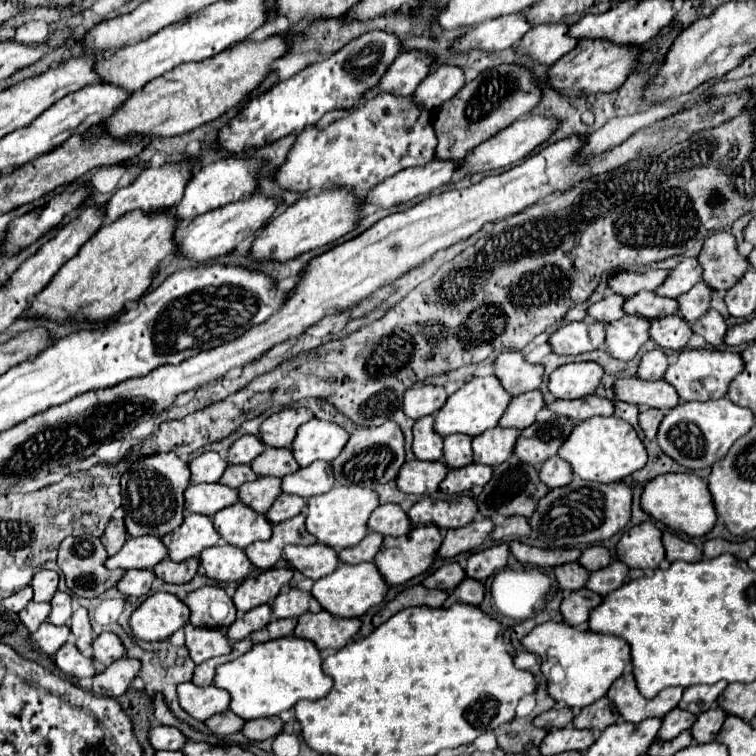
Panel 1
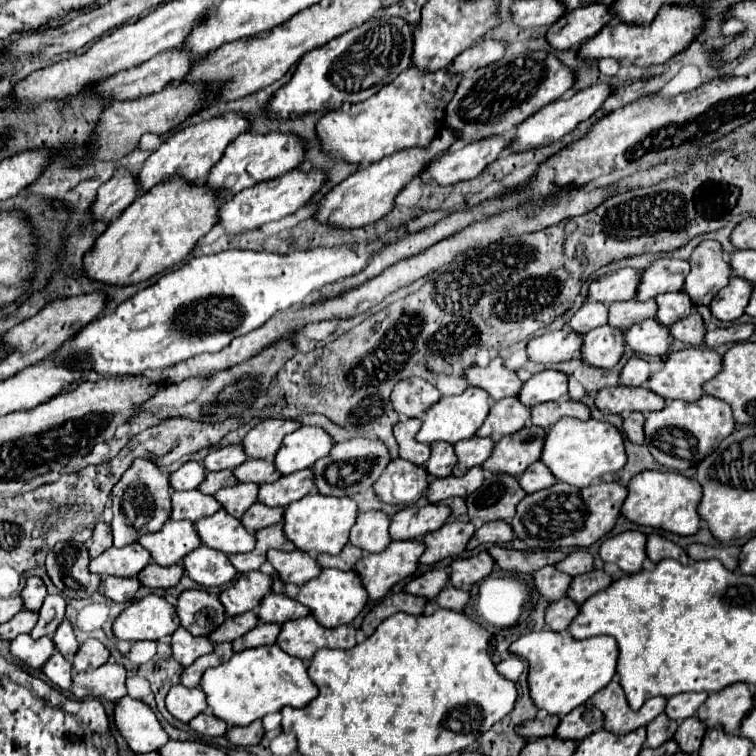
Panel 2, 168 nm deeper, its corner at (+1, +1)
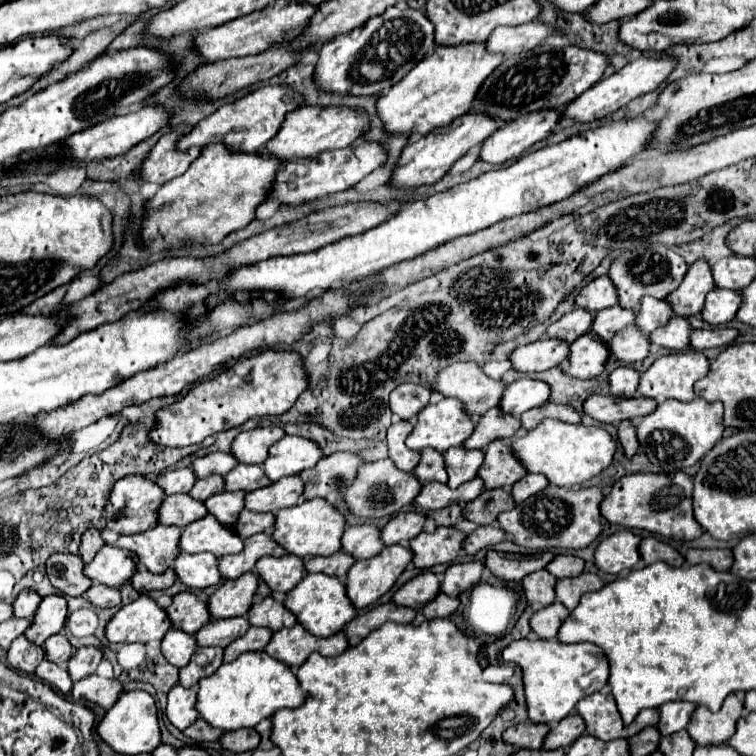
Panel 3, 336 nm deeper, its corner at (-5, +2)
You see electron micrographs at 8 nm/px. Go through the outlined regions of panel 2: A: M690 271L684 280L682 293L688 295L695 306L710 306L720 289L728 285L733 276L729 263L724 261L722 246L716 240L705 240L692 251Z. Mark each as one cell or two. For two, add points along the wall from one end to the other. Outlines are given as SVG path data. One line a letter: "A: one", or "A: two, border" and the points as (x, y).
A: one

